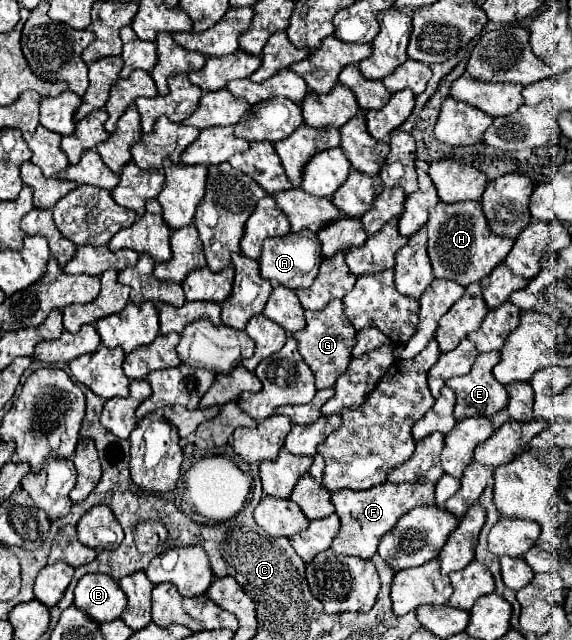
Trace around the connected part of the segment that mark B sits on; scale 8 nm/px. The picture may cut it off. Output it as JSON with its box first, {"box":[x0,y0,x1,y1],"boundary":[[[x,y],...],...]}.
{"box":[75,574,127,624],"boundary":[[[85,574],[75,588],[75,606],[103,624],[121,618],[127,596],[109,574]]]}

